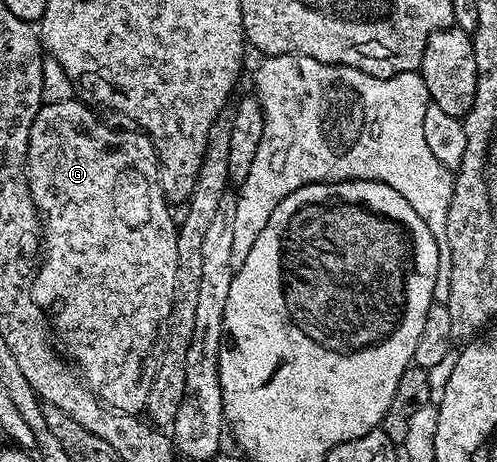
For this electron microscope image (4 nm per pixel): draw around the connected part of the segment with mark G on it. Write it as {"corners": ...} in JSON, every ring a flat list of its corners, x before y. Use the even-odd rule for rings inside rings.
{"corners":[[73,99,64,103,43,104,36,119,32,119,32,131,28,135,26,178,34,206,48,221,51,256,37,281,36,292,41,305,47,306,50,312,55,313,55,325,58,327,54,333,57,340,60,345,60,340,62,340,63,347,61,345,61,348,68,354,69,360,76,366,82,380,90,386,90,390,98,394,103,405,109,405,110,408,118,409,121,413,138,415,145,410,148,391,152,391,152,379,156,379,156,367,162,358,162,348,166,345,166,326,172,311,174,292,178,286,176,283,178,225,176,217,174,221,173,215,170,214,171,206,162,194,162,184,158,178,158,156,154,150,153,141,137,127,126,127,130,129,124,130,121,137,116,130,109,129,106,125,90,125,90,120,94,117,93,111,95,112,85,100]]}

